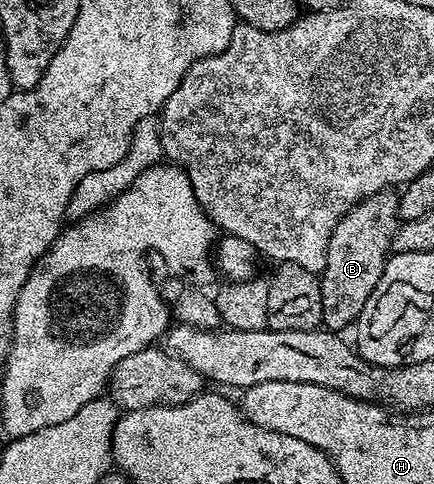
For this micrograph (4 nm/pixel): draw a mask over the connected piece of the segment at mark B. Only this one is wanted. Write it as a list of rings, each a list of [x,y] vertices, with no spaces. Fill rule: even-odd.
[[[383,190],[354,208],[338,220],[326,248],[326,268],[319,274],[322,288],[322,322],[333,332],[344,332],[359,318],[370,292],[382,280],[384,264],[390,257],[392,241],[401,220],[398,212],[399,197],[392,190]]]

